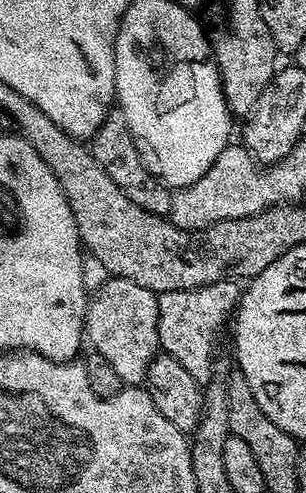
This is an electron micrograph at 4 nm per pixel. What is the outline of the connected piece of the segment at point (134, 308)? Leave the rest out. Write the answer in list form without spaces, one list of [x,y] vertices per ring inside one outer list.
[[[111,277],[88,300],[85,312],[85,335],[93,342],[92,350],[107,357],[115,373],[119,373],[122,384],[141,385],[145,371],[159,354],[159,311],[157,295],[135,281]]]

